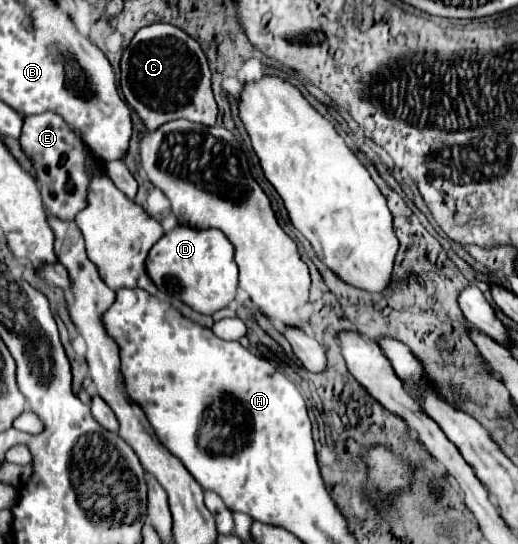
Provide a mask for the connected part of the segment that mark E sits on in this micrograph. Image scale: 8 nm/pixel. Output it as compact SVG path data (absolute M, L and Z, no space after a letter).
M52 111L24 117L22 135L18 141L26 157L32 161L36 179L40 181L46 211L60 221L74 221L76 215L88 205L88 187L92 183L94 171L106 171L106 165L96 157L94 163L88 165L88 149L84 141L76 133L72 133L68 123L60 115Z

